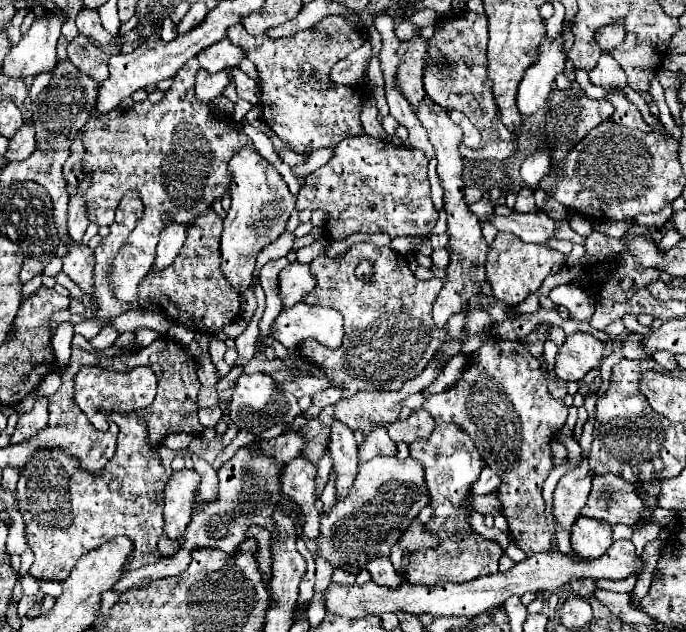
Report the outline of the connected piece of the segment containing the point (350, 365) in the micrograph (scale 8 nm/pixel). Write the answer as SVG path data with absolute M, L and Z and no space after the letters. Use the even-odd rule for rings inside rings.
M359 242L359 244L351 246L351 250L341 260L317 256L311 262L311 272L313 272L317 284L315 284L313 292L309 292L303 298L303 302L339 310L343 314L345 334L343 334L343 344L335 350L321 346L321 342L317 342L317 340L303 340L303 342L299 342L297 352L303 360L325 370L325 376L331 380L331 386L343 390L341 398L351 398L355 392L361 392L361 390L367 390L367 392L399 390L403 386L403 382L415 378L429 364L435 350L443 344L443 340L447 336L447 328L437 330L437 326L433 326L433 318L431 318L431 306L433 306L443 282L437 278L431 278L425 282L417 280L417 276L409 270L407 258L401 256L399 252L393 252L389 246L375 248L371 244ZM363 258L369 258L373 262L373 270L375 270L373 282L369 282L369 284L361 282L353 274L353 266L357 266Z

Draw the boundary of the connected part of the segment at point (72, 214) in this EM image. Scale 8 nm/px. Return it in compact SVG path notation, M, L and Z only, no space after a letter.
M77 192L69 200L69 220L67 220L69 240L73 244L81 244L83 234L87 230L87 224L89 224L89 220L85 218L85 200L83 200L83 194Z

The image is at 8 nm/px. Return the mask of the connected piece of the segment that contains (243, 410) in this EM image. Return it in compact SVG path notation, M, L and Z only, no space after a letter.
M249 374L249 376L239 376L235 390L233 390L233 400L231 400L231 422L239 430L247 430L251 434L261 434L276 424L292 423L301 414L301 408L297 404L297 398L289 392L277 390L275 380L269 374Z

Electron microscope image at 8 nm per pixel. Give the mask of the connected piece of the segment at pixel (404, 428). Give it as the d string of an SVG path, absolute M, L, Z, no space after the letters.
M415 410L409 420L387 426L387 432L389 432L389 438L393 438L393 442L411 444L417 438L427 438L433 432L433 428L435 428L433 418L429 418L425 410Z

